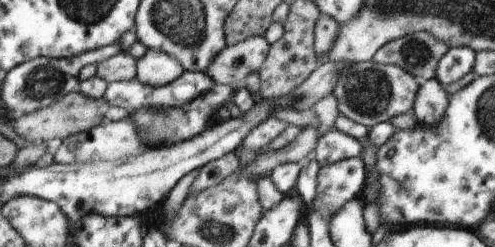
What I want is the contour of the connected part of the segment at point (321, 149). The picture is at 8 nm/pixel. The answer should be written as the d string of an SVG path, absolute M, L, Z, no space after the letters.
M333 128L319 138L313 156L323 167L357 157L362 149L358 139Z

